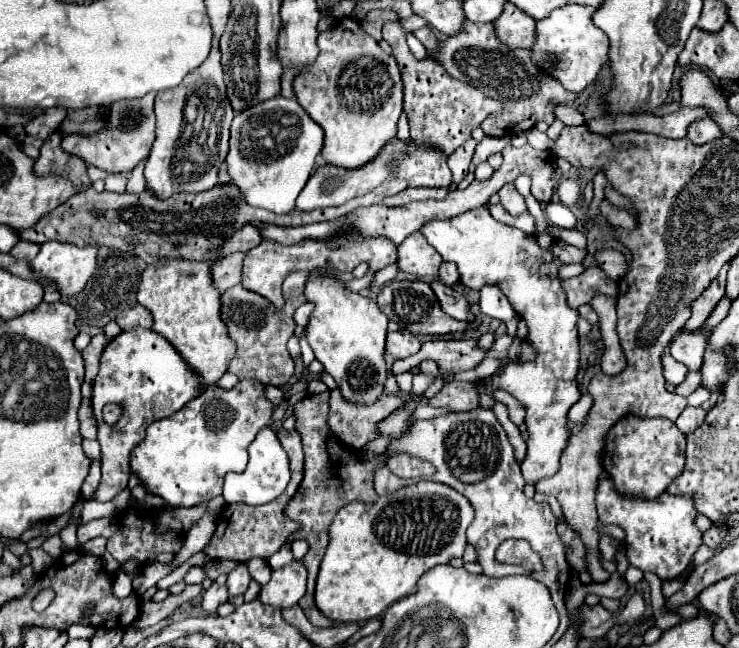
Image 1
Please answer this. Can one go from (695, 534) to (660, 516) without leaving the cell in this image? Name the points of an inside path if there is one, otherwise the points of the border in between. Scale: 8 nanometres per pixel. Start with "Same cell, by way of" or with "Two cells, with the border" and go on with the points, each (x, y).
Same cell, by way of (678, 524)

